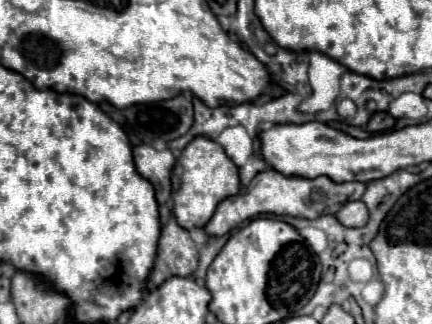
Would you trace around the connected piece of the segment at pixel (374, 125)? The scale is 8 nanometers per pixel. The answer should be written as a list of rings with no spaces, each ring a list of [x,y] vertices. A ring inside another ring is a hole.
[[[374,112],[374,116],[370,118],[366,128],[370,132],[386,132],[386,130],[394,128],[394,124],[396,124],[396,120],[388,112]]]

